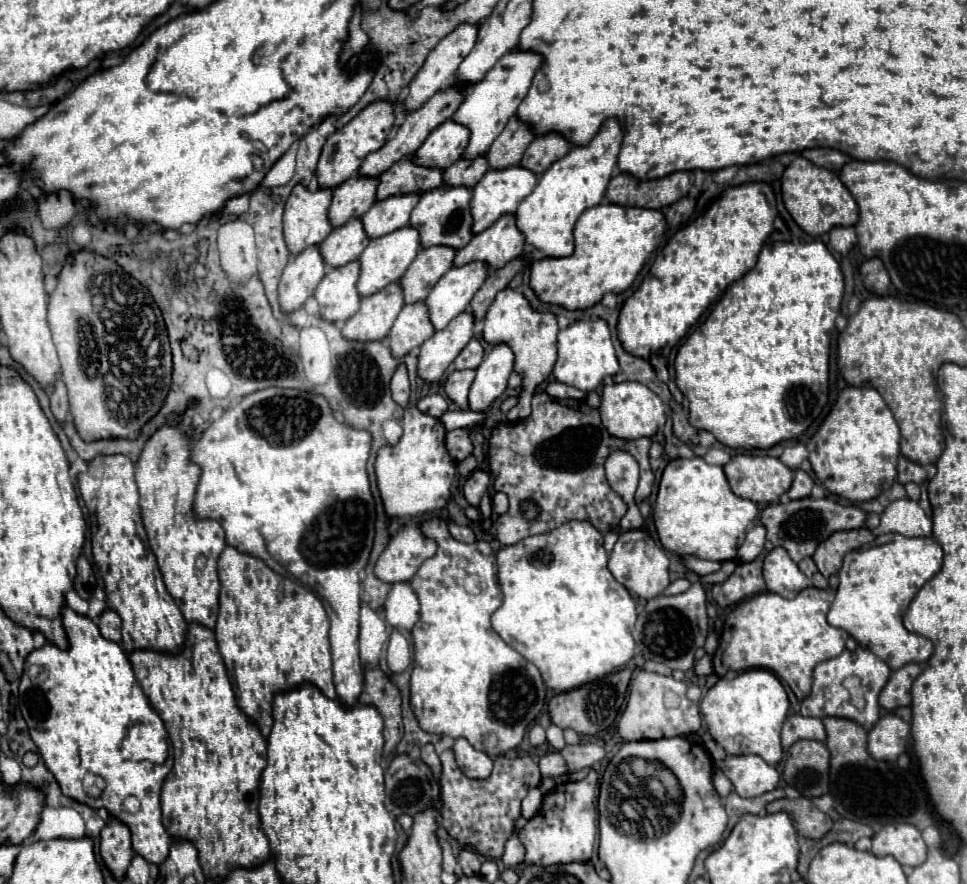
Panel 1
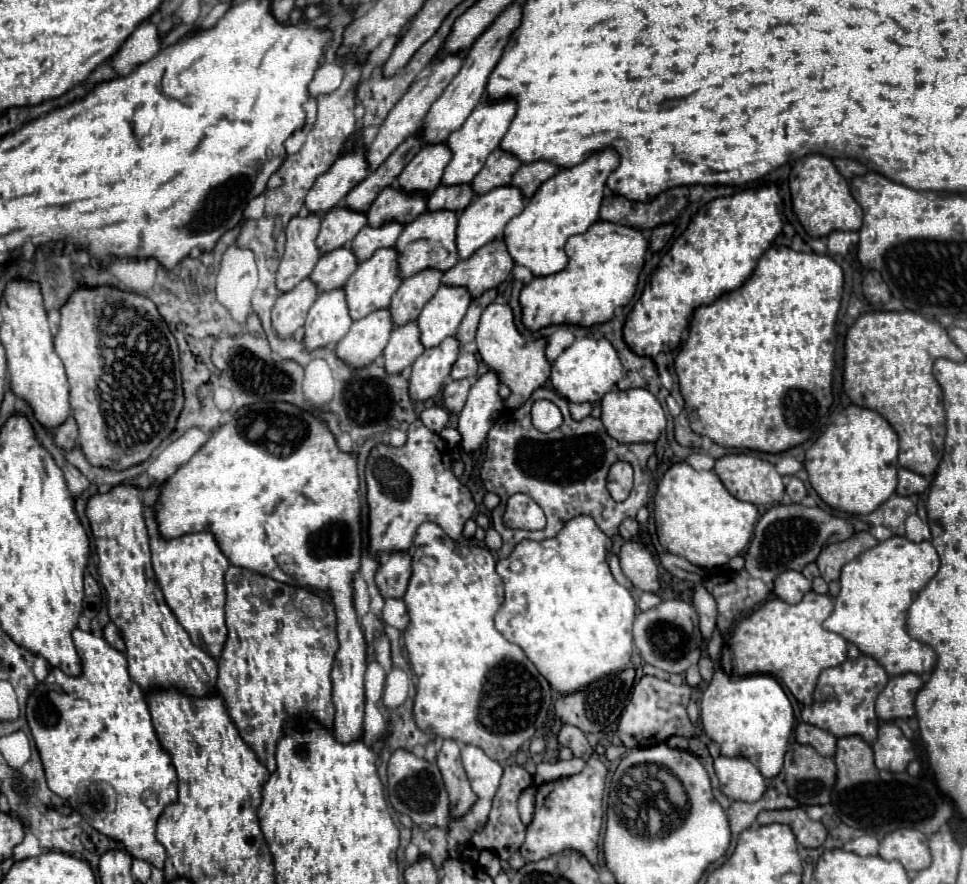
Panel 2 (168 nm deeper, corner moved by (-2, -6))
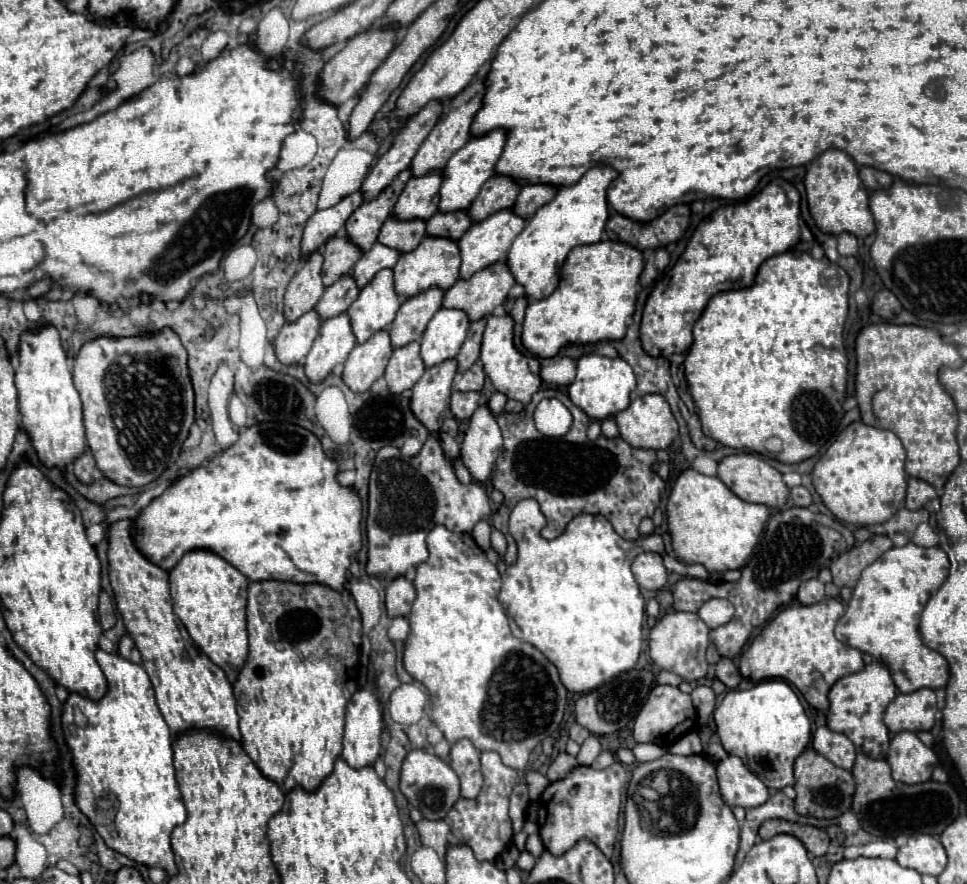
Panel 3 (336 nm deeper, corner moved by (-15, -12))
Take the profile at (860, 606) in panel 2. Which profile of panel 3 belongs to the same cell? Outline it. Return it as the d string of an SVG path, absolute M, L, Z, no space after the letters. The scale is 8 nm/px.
M907 542L905 546L887 550L861 572L851 602L835 626L835 638L873 656L881 664L887 664L899 692L945 688L949 680L949 664L939 652L923 646L919 618L929 596L945 582L947 572L949 558L939 546L923 548Z

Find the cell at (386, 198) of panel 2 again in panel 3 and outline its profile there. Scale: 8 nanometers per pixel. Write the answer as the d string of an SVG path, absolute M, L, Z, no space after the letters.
M389 216L379 232L377 242L391 244L391 248L399 248L399 254L403 254L403 252L411 252L411 248L417 248L419 240L423 240L423 236L425 236L423 220L401 222L401 220L395 220L393 216Z

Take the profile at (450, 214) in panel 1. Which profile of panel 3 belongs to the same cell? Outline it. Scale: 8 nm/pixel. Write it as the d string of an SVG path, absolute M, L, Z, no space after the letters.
M423 238L423 242L407 254L401 254L395 268L393 268L393 280L395 280L395 292L403 298L415 296L427 288L451 288L459 280L459 266L461 266L461 256L457 242L449 238Z

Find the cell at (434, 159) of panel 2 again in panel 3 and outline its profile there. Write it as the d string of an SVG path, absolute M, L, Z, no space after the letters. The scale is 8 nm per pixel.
M431 172L423 178L411 178L393 212L399 220L429 220L437 212L441 188L441 172Z

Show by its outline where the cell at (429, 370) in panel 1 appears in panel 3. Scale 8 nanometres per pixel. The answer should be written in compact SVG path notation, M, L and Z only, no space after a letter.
M445 360L433 368L427 368L421 380L411 388L411 412L429 430L437 430L441 412L449 406L451 382L457 372L455 360Z

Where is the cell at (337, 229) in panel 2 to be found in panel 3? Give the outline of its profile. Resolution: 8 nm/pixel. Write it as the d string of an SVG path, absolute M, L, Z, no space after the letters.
M345 236L331 238L323 250L323 286L335 284L339 276L349 276L357 264L361 250Z

